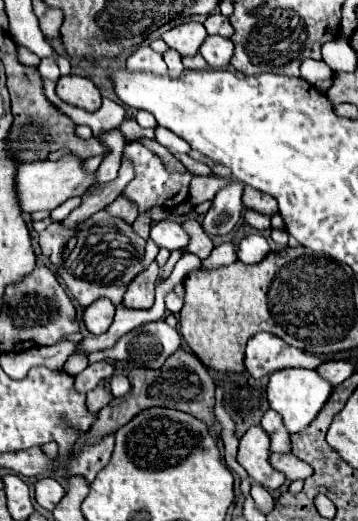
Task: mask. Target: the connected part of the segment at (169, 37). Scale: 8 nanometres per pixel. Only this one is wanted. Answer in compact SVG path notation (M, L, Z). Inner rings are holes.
M188 22L164 32L162 40L182 56L194 56L206 36L206 28L200 22Z

